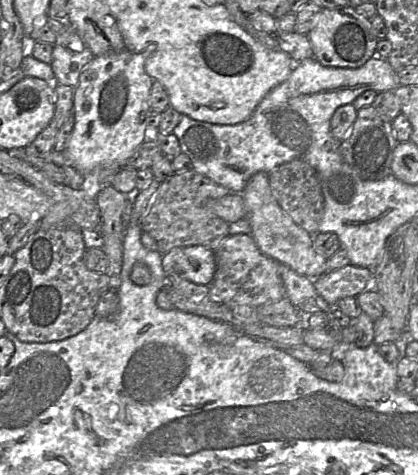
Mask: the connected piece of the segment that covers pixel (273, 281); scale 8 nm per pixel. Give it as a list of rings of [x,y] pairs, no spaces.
[[[250,234],[228,236],[214,251],[216,270],[209,285],[209,298],[225,304],[258,307],[286,298],[283,280],[278,273],[279,263],[263,254]]]

